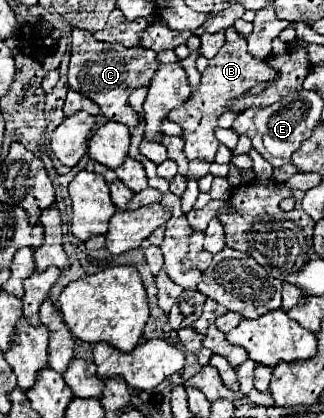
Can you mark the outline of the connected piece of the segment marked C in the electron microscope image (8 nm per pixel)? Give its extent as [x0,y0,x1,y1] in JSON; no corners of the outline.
[69,30,159,130]

